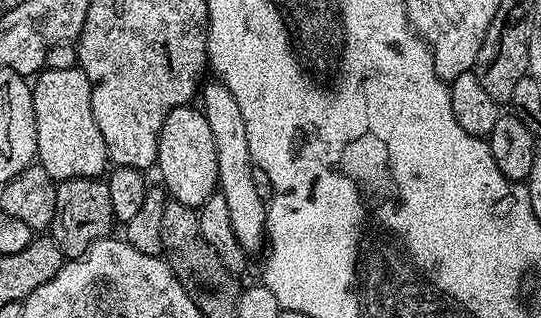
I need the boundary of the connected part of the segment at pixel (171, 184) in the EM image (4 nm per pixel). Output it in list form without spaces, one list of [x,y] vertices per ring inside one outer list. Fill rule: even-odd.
[[[198,106],[178,107],[169,113],[169,117],[165,117],[165,125],[161,125],[161,133],[159,134],[158,171],[160,177],[163,178],[164,185],[162,184],[162,186],[165,188],[166,194],[174,202],[186,207],[198,209],[211,195],[216,194],[219,186],[217,145],[213,145],[213,129],[209,129],[209,121],[203,116],[202,110]]]

